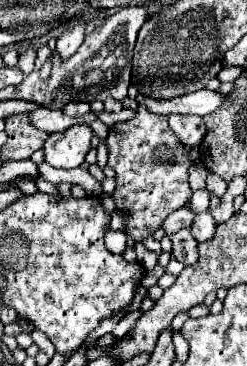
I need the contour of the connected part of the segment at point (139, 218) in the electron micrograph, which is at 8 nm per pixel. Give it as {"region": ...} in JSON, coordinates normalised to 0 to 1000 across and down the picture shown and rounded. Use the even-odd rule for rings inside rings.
{"region":[[[559,284],[551,317],[518,333],[462,339],[445,350],[445,366],[429,377],[437,399],[437,454],[470,470],[470,519],[453,530],[470,563],[486,579],[502,579],[502,607],[510,607],[510,639],[543,656],[571,664],[591,656],[623,628],[648,623],[648,596],[664,601],[688,579],[737,568],[753,546],[769,546],[777,519],[761,508],[761,459],[769,437],[753,426],[753,410],[721,399],[721,377],[704,361],[680,350],[680,328],[656,311],[607,311],[607,301],[575,284]]]}

